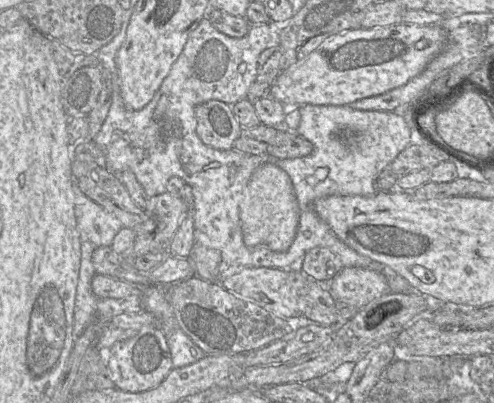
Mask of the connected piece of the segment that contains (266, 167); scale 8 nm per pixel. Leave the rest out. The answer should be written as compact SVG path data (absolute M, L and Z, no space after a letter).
M266 162L251 175L239 205L244 244L252 248L266 248L274 252L285 252L293 243L298 227L300 208L289 175L274 162Z

